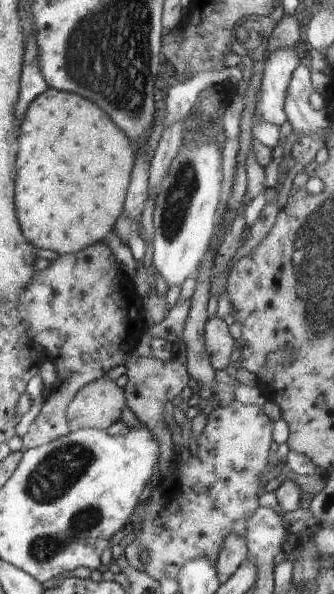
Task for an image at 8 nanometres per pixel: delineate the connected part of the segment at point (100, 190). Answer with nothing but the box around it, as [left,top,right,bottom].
[18,87,135,255]

